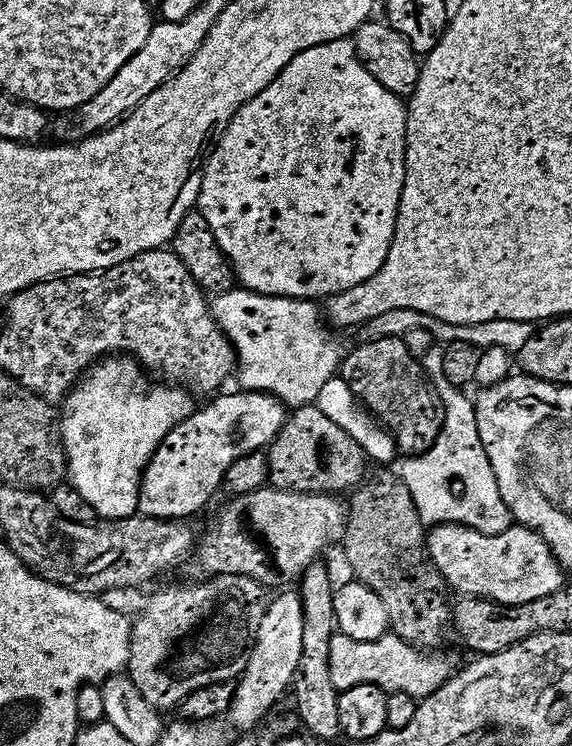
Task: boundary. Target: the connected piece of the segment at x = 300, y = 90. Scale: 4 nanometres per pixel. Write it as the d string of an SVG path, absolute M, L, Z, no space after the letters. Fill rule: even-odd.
M334 40L331 44L319 44L316 48L298 53L284 67L280 77L261 96L255 96L250 103L240 109L230 128L233 136L224 144L224 156L217 158L216 165L208 172L208 180L206 176L203 181L202 208L204 204L204 216L208 219L205 220L206 227L215 234L218 246L228 255L228 260L232 263L237 281L247 291L256 292L260 296L284 296L289 300L320 302L320 299L323 301L325 298L338 295L339 292L349 292L350 289L367 283L385 271L384 263L390 260L390 255L384 250L384 240L380 240L380 244L364 244L364 248L352 248L352 252L360 253L359 256L355 256L353 261L344 259L344 184L348 184L348 180L364 180L364 172L368 172L368 184L376 188L376 200L380 200L380 204L388 204L388 208L384 208L388 216L392 216L392 208L402 208L402 201L396 196L396 192L404 192L406 187L400 181L400 160L396 160L396 164L388 160L388 168L380 168L380 164L376 164L376 180L372 180L372 164L364 164L364 108L368 108L368 104L380 104L380 108L388 108L388 112L392 112L392 120L396 120L396 128L400 128L400 132L408 132L405 101L393 92L387 92L373 78L370 70L366 70L366 66L360 63L355 47L348 40ZM380 172L384 172L384 176L392 172L392 180L384 180Z

